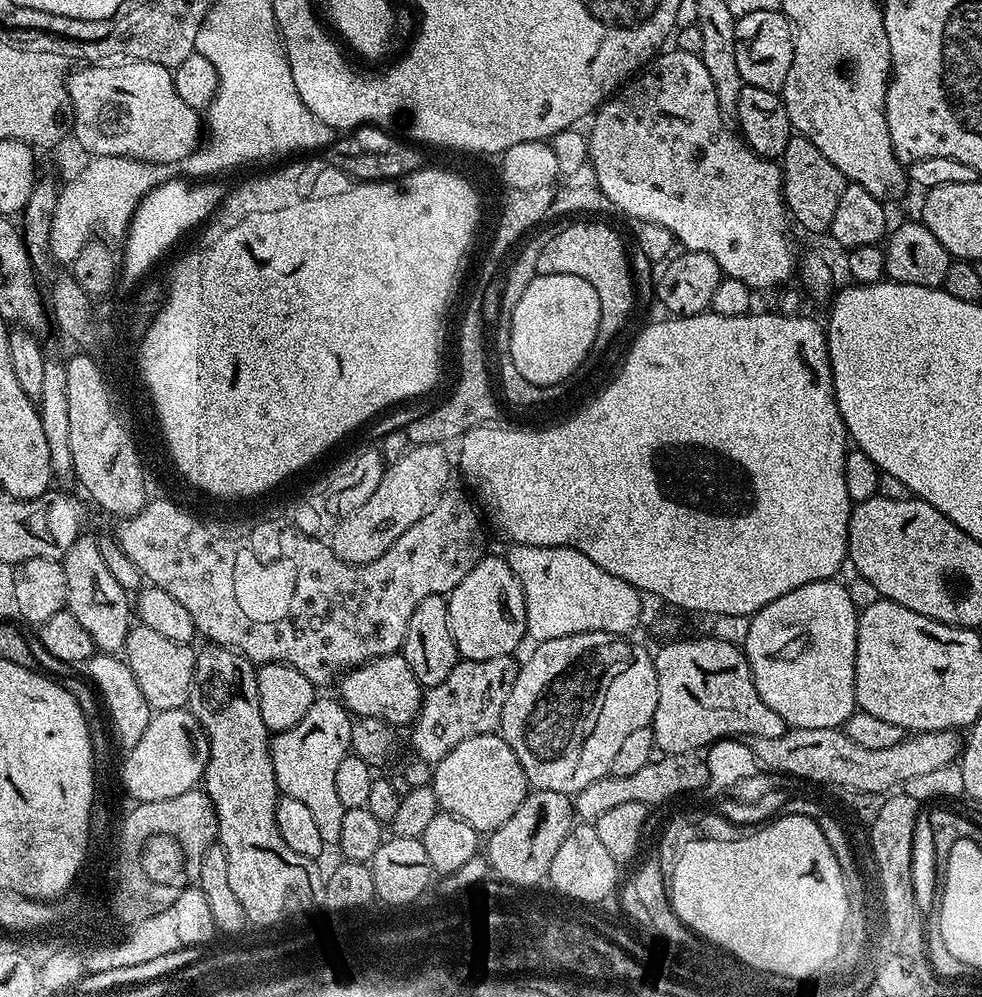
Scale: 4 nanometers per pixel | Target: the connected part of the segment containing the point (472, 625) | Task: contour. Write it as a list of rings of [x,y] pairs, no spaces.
[[[485,554],[481,560],[458,582],[458,586],[449,592],[448,625],[456,643],[456,651],[466,660],[485,660],[486,658],[502,658],[512,656],[515,648],[526,640],[528,619],[526,618],[526,598],[514,570],[510,570],[507,559],[503,555]]]

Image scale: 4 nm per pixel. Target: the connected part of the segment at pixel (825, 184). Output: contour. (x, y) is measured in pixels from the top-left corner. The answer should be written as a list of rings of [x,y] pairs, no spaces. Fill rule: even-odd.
[[[794,134],[790,142],[786,142],[786,150],[782,157],[782,187],[784,202],[791,219],[796,220],[808,232],[827,233],[834,222],[834,210],[838,210],[838,202],[842,199],[845,186],[844,175],[814,146],[814,142],[805,136]]]

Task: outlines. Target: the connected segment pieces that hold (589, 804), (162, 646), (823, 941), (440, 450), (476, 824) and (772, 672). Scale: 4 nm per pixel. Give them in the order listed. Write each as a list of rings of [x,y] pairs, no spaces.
[[[699,751],[664,754],[653,759],[651,764],[642,766],[642,770],[634,770],[634,774],[629,776],[609,774],[590,782],[590,786],[575,793],[574,816],[577,821],[595,825],[596,820],[609,810],[614,810],[614,806],[622,806],[626,802],[642,802],[655,806],[663,800],[672,800],[683,792],[699,793],[707,784],[707,762]]]
[[[142,623],[129,628],[128,637],[122,649],[123,659],[127,660],[134,678],[138,678],[142,698],[146,698],[153,713],[183,708],[187,705],[194,678],[196,653],[197,649],[192,644],[170,642],[170,638],[150,630]]]
[[[790,816],[773,819],[763,826],[753,830],[745,840],[739,842],[698,842],[698,846],[682,850],[680,865],[674,866],[674,886],[670,889],[672,909],[678,914],[682,923],[688,925],[696,936],[703,938],[718,947],[726,946],[731,952],[739,953],[744,963],[754,968],[776,968],[776,972],[801,976],[812,972],[812,968],[820,968],[824,960],[832,957],[836,952],[836,944],[840,940],[840,924],[844,924],[844,888],[840,888],[840,872],[836,872],[836,860],[832,860],[829,843],[823,837],[817,821],[810,817]]]
[[[417,444],[409,447],[398,462],[385,467],[378,490],[374,490],[374,494],[354,510],[354,514],[339,520],[330,533],[330,543],[339,560],[348,564],[374,562],[374,558],[386,554],[386,550],[390,550],[390,546],[394,546],[394,542],[402,538],[414,522],[427,514],[449,487],[448,456],[444,452],[447,451],[443,444]]]
[[[503,735],[466,738],[434,766],[431,785],[436,803],[451,816],[462,818],[477,834],[490,834],[528,797],[530,785],[514,750]]]
[[[835,579],[810,582],[806,586],[798,586],[798,590],[790,590],[790,594],[782,594],[782,598],[774,598],[762,610],[752,613],[750,630],[746,633],[746,642],[742,646],[744,657],[748,660],[750,674],[762,702],[784,719],[785,725],[793,728],[840,728],[857,711],[854,694],[854,658],[856,657],[856,639],[858,638],[858,610],[854,602],[850,602],[850,594],[843,583],[836,584]]]

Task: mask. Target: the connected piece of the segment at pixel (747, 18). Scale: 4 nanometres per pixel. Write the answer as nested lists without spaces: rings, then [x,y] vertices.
[[[754,10],[736,17],[734,58],[745,84],[783,93],[786,74],[790,72],[790,62],[794,58],[794,28],[789,17],[780,10]]]

